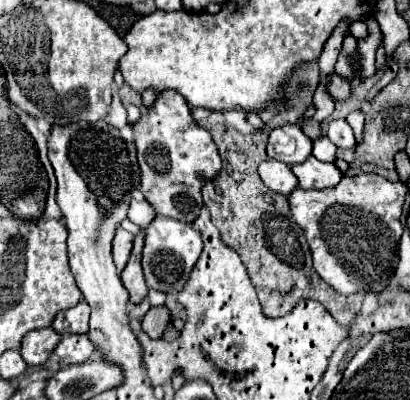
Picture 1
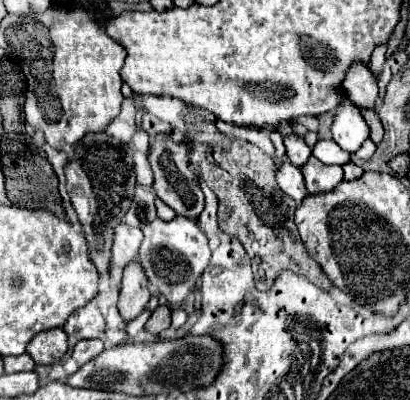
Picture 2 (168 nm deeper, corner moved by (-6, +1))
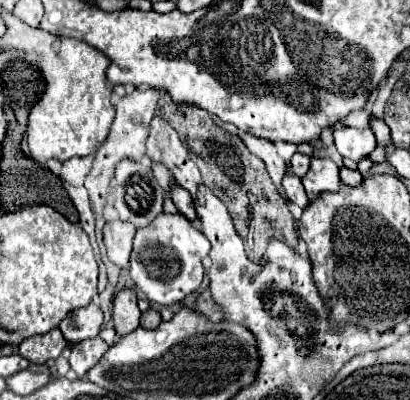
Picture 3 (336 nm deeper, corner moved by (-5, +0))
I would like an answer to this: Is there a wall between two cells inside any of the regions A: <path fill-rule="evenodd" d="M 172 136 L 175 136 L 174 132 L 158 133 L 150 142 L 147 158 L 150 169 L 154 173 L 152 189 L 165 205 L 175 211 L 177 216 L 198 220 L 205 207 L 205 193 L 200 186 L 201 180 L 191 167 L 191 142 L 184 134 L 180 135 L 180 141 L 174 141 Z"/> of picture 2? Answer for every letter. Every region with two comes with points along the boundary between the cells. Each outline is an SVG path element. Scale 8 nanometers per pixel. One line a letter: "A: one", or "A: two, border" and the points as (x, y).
A: one

